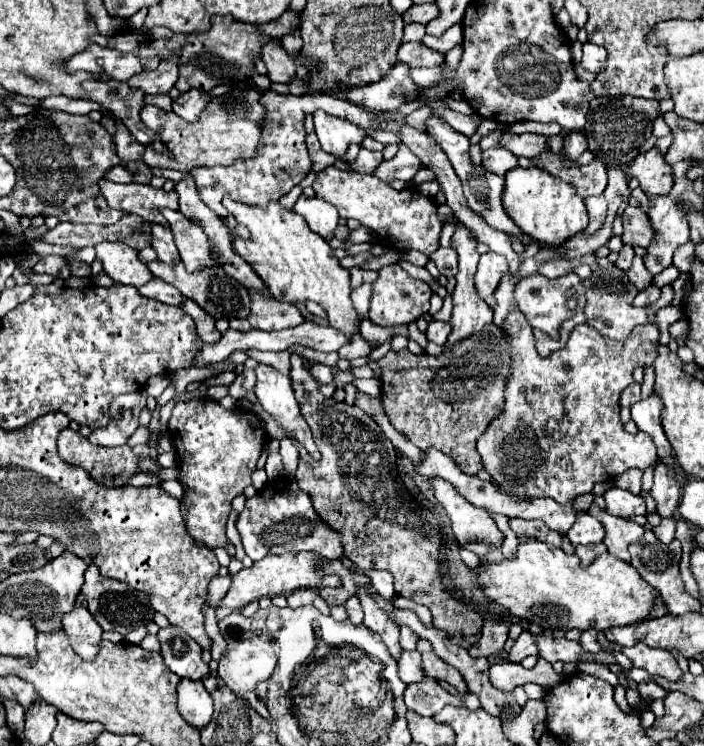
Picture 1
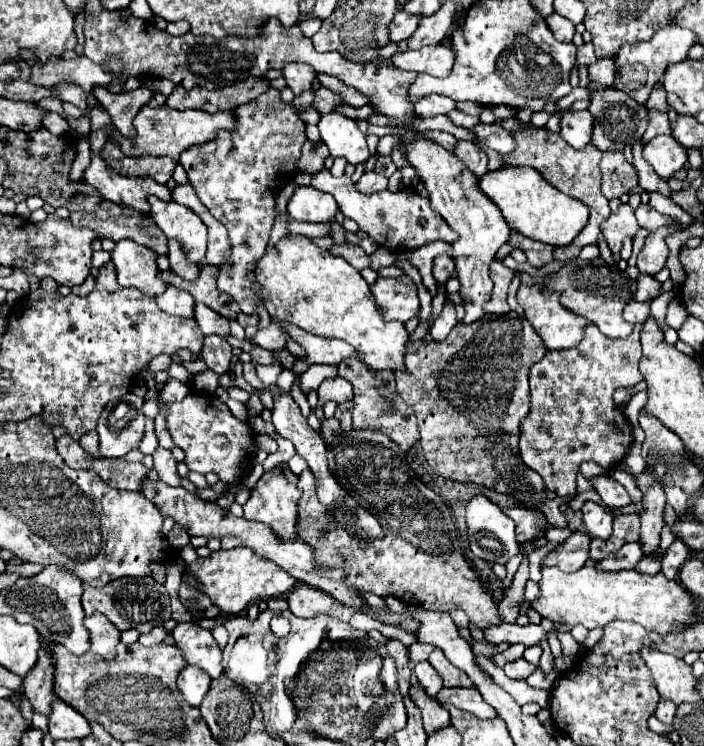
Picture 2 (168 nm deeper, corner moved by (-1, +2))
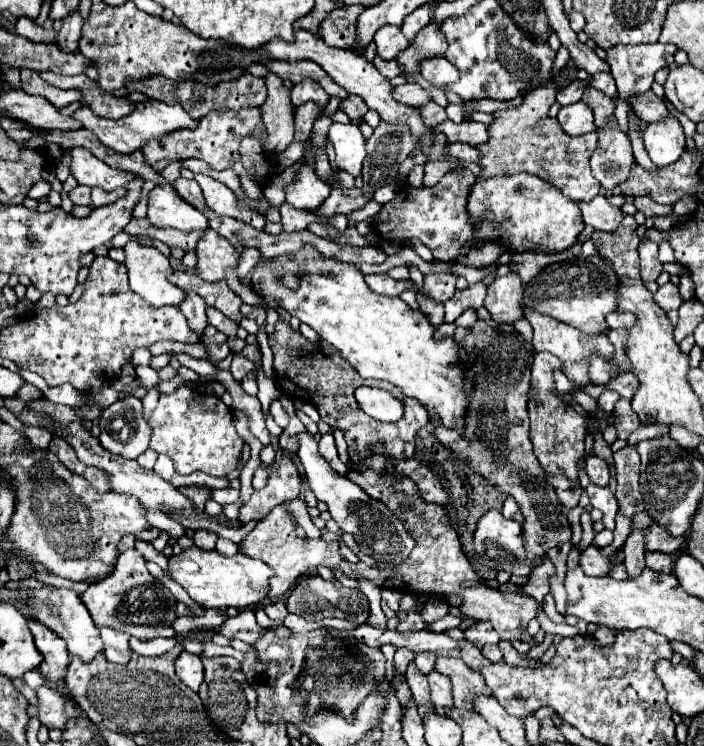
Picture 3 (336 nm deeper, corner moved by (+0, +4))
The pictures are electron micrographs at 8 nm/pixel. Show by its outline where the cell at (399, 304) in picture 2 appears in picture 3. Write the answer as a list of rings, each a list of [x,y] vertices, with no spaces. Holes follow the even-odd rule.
[[[387,273],[381,275],[367,275],[367,285],[371,291],[379,293],[379,295],[387,295],[387,297],[399,297],[403,291],[413,291],[415,283],[411,279],[407,281],[397,281],[393,277],[389,277]]]

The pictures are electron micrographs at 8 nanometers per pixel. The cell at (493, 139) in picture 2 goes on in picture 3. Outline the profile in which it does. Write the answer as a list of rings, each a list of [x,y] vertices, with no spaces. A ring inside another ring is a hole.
[[[443,121],[441,125],[437,125],[437,129],[441,129],[441,133],[445,133],[445,137],[449,137],[449,143],[453,141],[463,141],[469,145],[485,145],[489,141],[489,131],[487,125],[477,123],[477,121],[461,121],[461,123],[453,123],[453,121]]]

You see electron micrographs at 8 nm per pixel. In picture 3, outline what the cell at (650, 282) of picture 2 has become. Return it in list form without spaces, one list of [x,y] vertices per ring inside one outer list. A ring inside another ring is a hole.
[[[665,283],[657,289],[657,293],[653,295],[653,299],[657,301],[657,305],[663,309],[663,311],[669,311],[669,309],[679,309],[679,305],[683,303],[681,295],[677,293],[677,287],[673,283]]]

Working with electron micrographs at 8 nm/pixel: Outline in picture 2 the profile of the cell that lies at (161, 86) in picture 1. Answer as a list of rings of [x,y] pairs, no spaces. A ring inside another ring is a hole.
[[[94,87],[94,89],[92,89],[92,95],[94,95],[96,101],[110,113],[112,123],[116,125],[116,129],[118,129],[124,137],[134,139],[136,131],[134,131],[132,119],[134,119],[136,113],[150,101],[150,97],[152,97],[154,93],[152,93],[150,89],[146,89],[146,87],[138,87],[138,89],[134,89],[134,91],[114,95],[114,93],[110,93],[108,89],[104,89],[104,87]]]

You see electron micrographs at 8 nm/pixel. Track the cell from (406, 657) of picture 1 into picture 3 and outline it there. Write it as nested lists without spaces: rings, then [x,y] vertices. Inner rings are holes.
[[[433,669],[431,673],[427,673],[427,679],[429,679],[429,687],[431,687],[431,703],[435,705],[435,711],[439,715],[443,715],[445,707],[453,705],[449,679],[445,675],[441,675],[437,669]]]

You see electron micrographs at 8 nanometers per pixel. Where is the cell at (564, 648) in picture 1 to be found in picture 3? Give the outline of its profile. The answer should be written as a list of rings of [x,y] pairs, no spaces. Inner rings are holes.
[[[489,621],[475,623],[465,629],[465,637],[469,641],[473,641],[473,645],[477,645],[477,649],[483,649],[485,643],[493,641],[493,625],[489,625]]]

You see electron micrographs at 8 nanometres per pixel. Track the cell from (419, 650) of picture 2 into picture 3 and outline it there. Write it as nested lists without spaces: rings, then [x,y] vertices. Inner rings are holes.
[[[417,653],[415,665],[419,667],[419,671],[429,673],[429,671],[435,667],[435,655],[433,655],[433,653]]]

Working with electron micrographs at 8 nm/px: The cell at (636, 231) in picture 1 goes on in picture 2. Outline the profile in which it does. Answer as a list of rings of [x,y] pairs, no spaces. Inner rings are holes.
[[[620,205],[618,211],[614,211],[602,223],[602,233],[604,233],[606,241],[608,241],[608,247],[616,255],[618,255],[618,251],[622,247],[624,237],[634,237],[638,229],[640,229],[640,225],[634,219],[634,211],[632,211],[630,205]]]

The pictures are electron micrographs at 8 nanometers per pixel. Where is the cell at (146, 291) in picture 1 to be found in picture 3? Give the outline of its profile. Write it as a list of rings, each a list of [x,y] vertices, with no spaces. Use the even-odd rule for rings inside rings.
[[[187,291],[185,293],[185,299],[177,307],[185,315],[189,327],[195,333],[203,333],[203,329],[207,327],[207,317],[205,317],[205,307],[207,305],[205,305],[205,301],[201,297],[197,297],[197,293]]]

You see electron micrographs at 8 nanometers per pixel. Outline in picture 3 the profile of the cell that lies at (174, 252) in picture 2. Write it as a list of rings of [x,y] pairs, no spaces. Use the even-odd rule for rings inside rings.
[[[207,229],[205,235],[199,239],[197,247],[197,265],[195,275],[203,281],[221,281],[225,267],[235,267],[239,263],[239,253],[233,245],[213,229]]]

